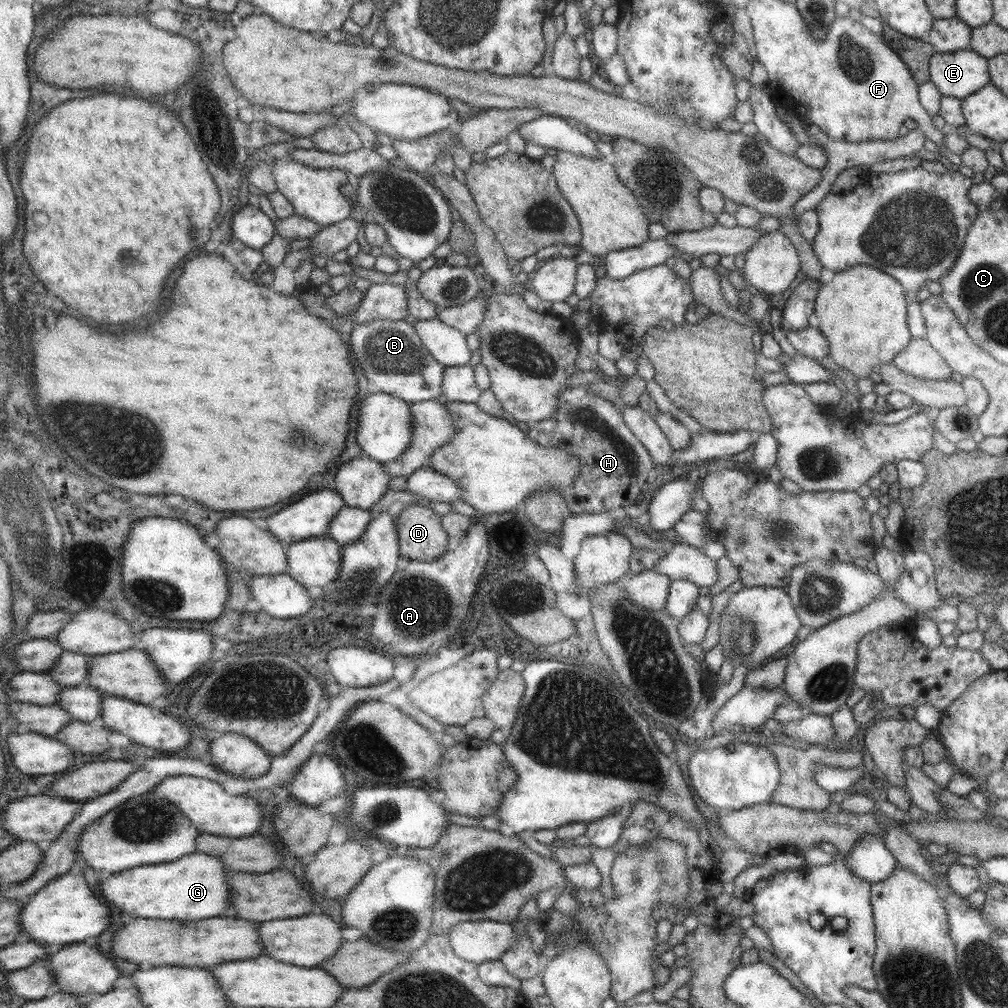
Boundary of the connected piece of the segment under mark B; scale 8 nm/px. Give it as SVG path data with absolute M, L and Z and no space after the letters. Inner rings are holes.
M375 319L353 326L349 334L349 346L355 354L357 366L362 368L363 376L368 380L371 389L383 392L394 398L399 398L405 403L421 402L423 400L434 400L441 393L442 372L445 366L439 364L429 351L423 346L411 324L401 320Z

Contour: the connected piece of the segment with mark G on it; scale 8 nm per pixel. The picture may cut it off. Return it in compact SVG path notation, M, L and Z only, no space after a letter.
M193 852L177 861L141 865L132 870L115 873L100 882L103 900L120 909L128 918L154 918L178 921L196 921L219 917L229 908L227 891L228 869L216 856Z

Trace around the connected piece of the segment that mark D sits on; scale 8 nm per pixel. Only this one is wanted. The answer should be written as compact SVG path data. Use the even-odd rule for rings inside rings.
M413 503L394 513L398 553L407 559L428 561L445 552L447 534L441 529L441 519L428 506Z

